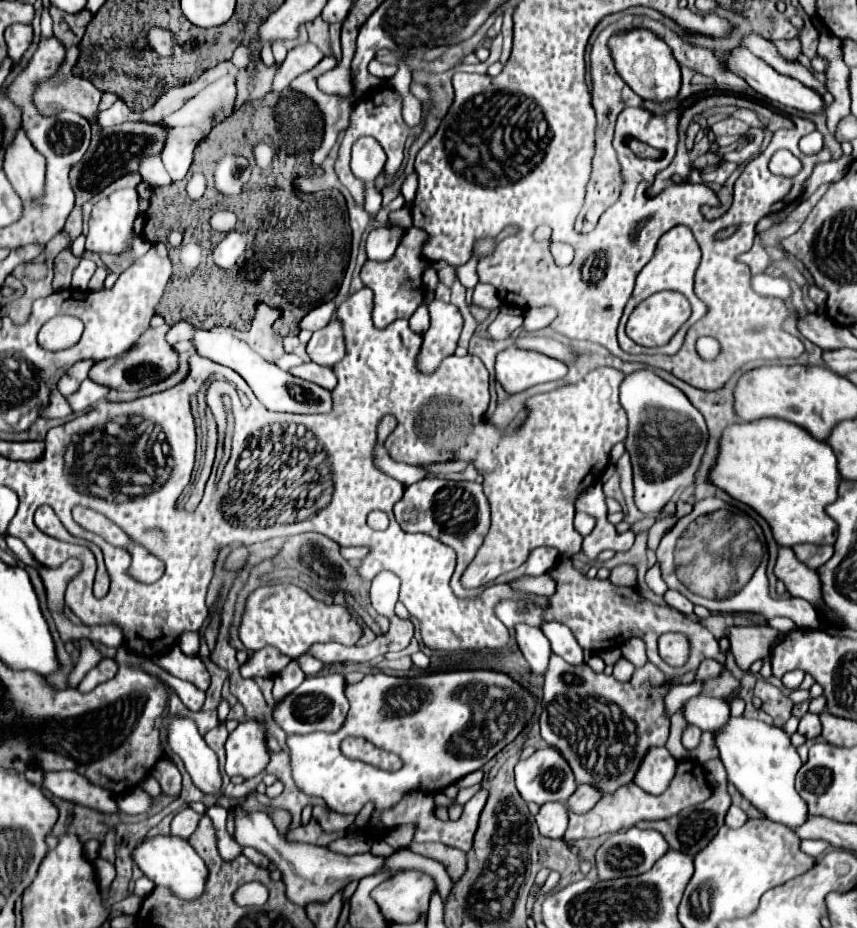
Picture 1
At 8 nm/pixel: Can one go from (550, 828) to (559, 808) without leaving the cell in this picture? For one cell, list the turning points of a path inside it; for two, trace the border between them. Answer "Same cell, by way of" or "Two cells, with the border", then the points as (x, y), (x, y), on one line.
Same cell, by way of (553, 817)

